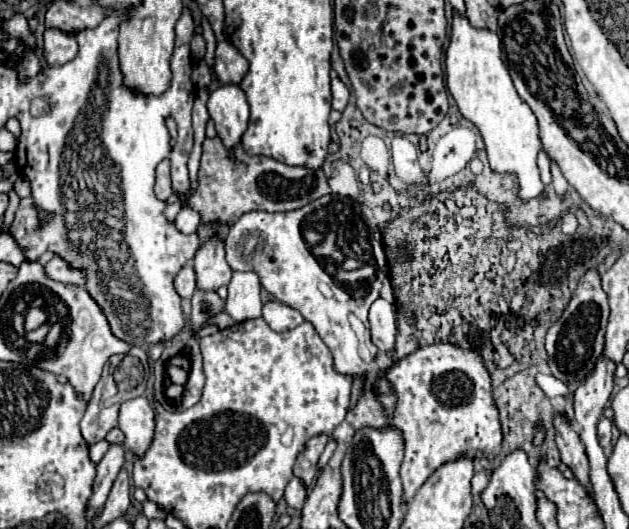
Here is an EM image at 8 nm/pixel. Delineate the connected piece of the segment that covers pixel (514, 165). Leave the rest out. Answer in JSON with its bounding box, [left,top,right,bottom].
[446,16,544,202]

